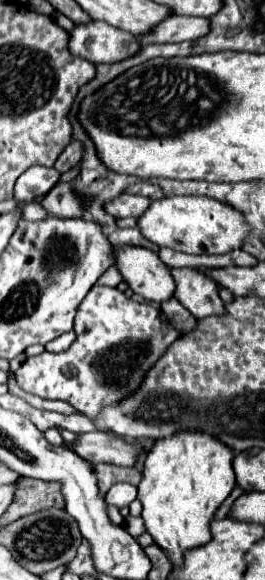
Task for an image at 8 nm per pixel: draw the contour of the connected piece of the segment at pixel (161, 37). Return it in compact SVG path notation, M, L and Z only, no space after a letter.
M169 16L163 20L149 36L139 38L141 44L153 44L153 42L185 42L185 40L199 40L209 32L211 24L209 18L201 16Z

